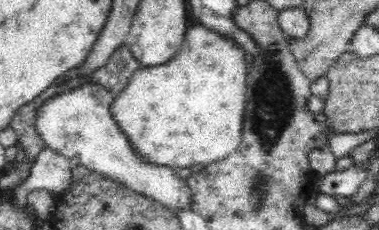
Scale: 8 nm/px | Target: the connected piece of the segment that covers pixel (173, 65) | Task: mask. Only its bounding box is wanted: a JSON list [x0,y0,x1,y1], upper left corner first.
[110,27,246,169]

